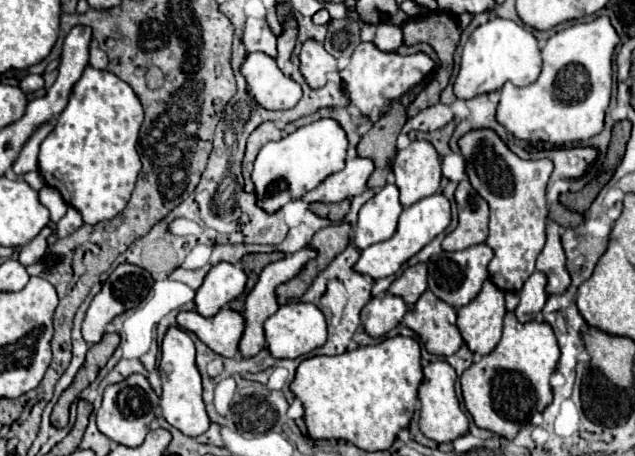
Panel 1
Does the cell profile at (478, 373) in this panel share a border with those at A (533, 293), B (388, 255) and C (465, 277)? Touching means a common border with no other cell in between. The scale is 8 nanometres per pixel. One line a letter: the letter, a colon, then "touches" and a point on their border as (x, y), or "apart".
A: touches (519, 320)
B: apart
C: apart

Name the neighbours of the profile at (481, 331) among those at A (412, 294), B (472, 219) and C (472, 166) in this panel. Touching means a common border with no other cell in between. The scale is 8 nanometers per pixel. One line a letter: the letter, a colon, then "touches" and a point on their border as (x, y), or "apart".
A: apart
B: apart
C: touches (496, 286)

